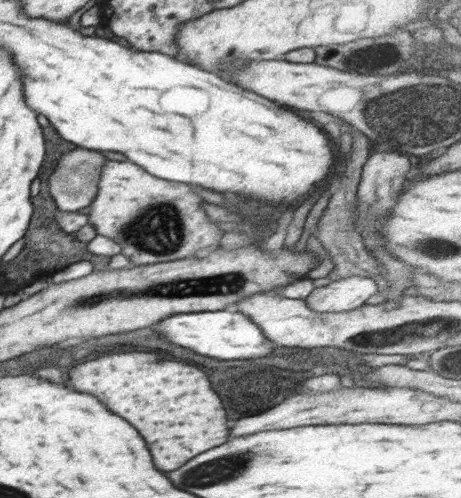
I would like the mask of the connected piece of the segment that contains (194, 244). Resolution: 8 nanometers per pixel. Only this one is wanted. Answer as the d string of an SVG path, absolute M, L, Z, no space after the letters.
M107 159L88 218L97 234L120 245L121 254L130 259L132 266L144 266L184 259L194 250L220 242L222 228L214 222L206 224L200 206L202 198L192 194L188 184L156 178L130 161Z

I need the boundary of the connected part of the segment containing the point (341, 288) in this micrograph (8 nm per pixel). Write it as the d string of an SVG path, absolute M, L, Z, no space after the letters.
M351 276L316 287L305 298L305 303L314 312L346 312L360 308L376 292L378 284L373 279Z

